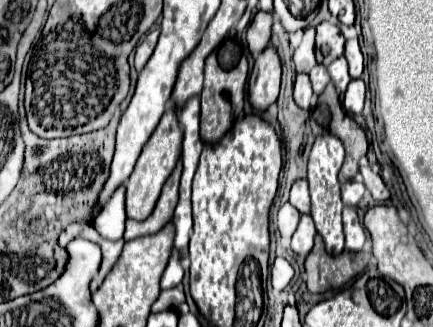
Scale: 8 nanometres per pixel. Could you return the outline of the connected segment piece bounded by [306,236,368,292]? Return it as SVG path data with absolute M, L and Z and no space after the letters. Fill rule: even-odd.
M316 236L316 244L306 258L308 290L326 292L328 288L342 288L366 268L366 262L368 260L364 252L344 250L338 256L328 256L324 250L322 236Z

